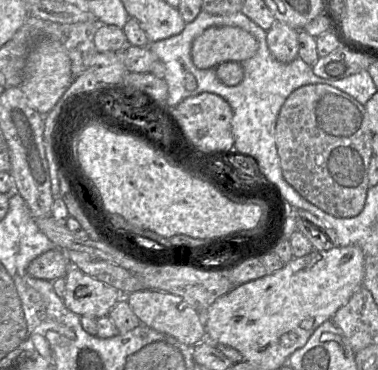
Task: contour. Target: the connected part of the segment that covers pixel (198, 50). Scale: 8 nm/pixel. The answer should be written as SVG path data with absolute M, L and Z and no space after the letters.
M209 27L196 37L191 47L191 58L199 69L209 69L227 62L242 62L258 50L257 39L239 27Z

